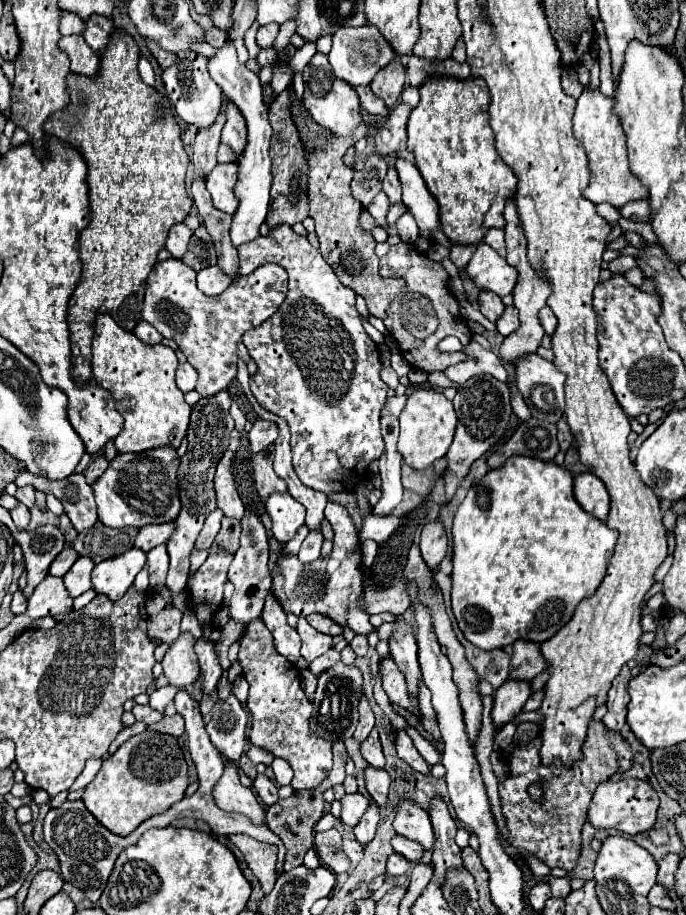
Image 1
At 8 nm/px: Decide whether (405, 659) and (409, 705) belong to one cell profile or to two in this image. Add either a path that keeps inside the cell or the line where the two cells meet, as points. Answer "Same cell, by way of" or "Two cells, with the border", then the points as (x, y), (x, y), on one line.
Two cells, with the border (391, 657), (396, 662), (398, 669), (404, 674), (407, 685), (407, 692), (410, 694), (410, 697), (416, 698), (417, 700)

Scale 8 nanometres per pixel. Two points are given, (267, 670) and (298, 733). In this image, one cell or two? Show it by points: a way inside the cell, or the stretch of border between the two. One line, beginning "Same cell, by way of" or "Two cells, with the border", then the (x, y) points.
Same cell, by way of (269, 704), (295, 735)

